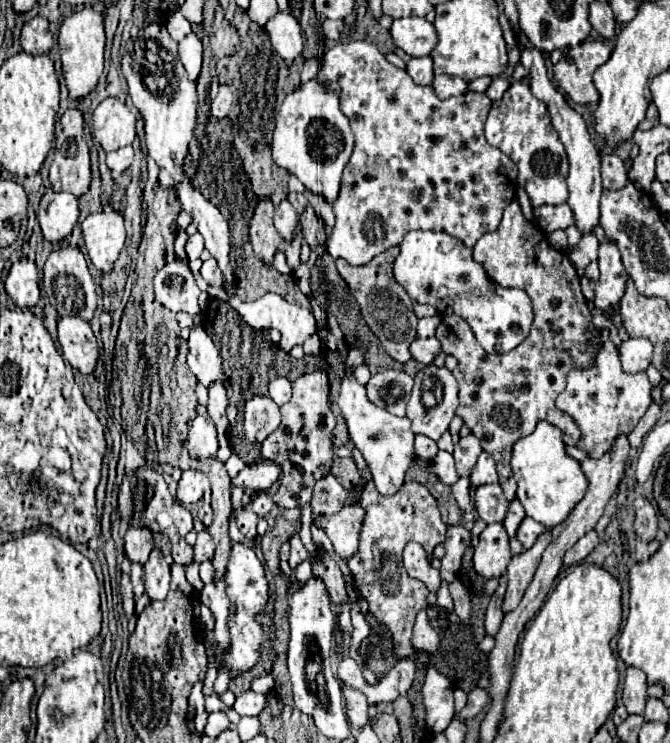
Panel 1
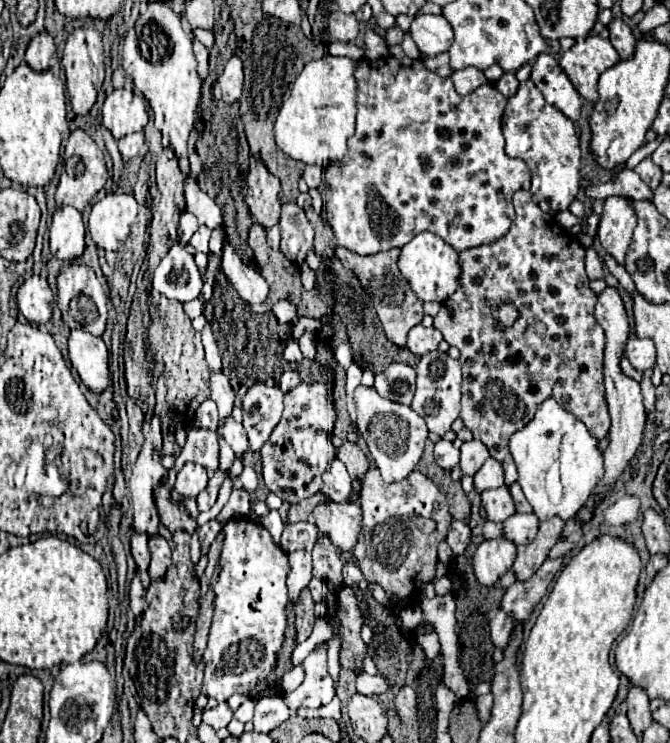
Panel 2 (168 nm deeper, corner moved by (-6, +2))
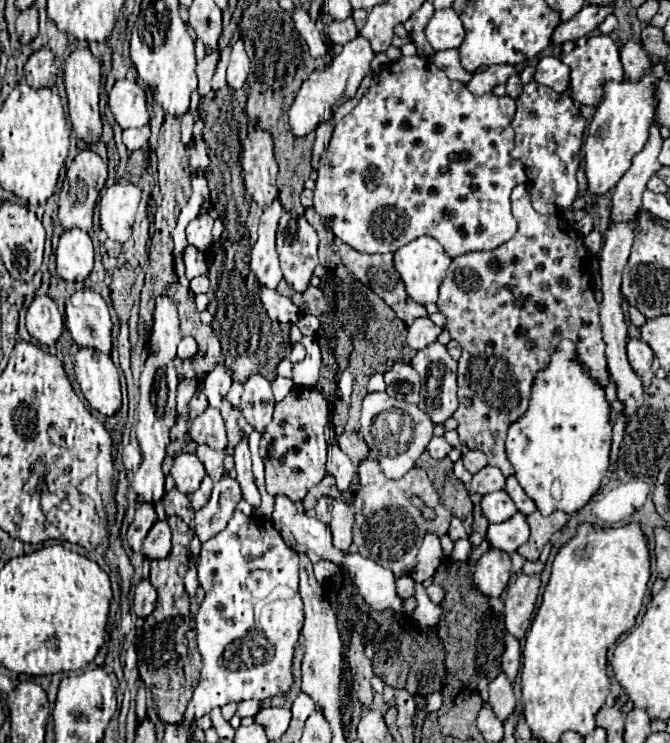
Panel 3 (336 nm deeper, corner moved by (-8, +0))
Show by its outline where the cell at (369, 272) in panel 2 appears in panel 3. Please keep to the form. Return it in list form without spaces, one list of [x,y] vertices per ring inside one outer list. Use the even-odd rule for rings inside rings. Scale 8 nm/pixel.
[[[336,238],[336,246],[338,246],[338,250],[340,250],[340,258],[342,258],[344,266],[346,266],[362,284],[368,284],[368,286],[396,312],[396,316],[398,316],[406,326],[410,326],[416,318],[428,314],[422,304],[416,304],[416,302],[406,294],[404,282],[400,280],[398,272],[394,270],[394,264],[392,264],[392,258],[394,258],[394,256],[392,256],[392,254],[360,254],[360,252],[356,252],[352,246],[344,244],[344,242],[338,240],[338,238]]]

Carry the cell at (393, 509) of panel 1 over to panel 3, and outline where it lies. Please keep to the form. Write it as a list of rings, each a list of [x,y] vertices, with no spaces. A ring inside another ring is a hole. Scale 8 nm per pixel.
[[[366,458],[358,466],[358,478],[360,478],[360,486],[354,498],[356,520],[352,528],[352,536],[358,552],[366,558],[376,560],[380,566],[390,568],[396,578],[412,574],[422,538],[426,536],[426,532],[436,532],[438,536],[444,536],[452,520],[450,510],[440,506],[432,482],[428,480],[426,472],[420,468],[408,470],[400,480],[390,480],[384,476],[380,464],[374,458]],[[412,496],[420,496],[430,508],[434,508],[436,518],[434,520],[424,518],[422,512],[412,504]]]

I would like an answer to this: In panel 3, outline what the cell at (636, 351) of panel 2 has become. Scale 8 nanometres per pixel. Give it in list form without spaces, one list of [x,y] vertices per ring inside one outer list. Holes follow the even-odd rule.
[[[632,338],[632,340],[628,340],[626,350],[628,350],[628,362],[630,362],[632,370],[634,370],[638,376],[642,376],[644,372],[650,370],[654,352],[652,352],[652,348],[650,348],[646,342]]]

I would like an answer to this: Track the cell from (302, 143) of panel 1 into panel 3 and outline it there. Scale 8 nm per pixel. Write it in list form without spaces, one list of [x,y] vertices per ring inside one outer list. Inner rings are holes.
[[[356,36],[352,42],[348,42],[342,50],[342,54],[338,54],[332,64],[320,72],[312,72],[310,78],[302,84],[294,104],[288,110],[288,118],[290,118],[290,128],[294,132],[294,136],[302,138],[306,136],[310,130],[318,128],[320,122],[332,118],[334,114],[334,106],[340,100],[348,100],[356,94],[356,88],[360,86],[362,78],[370,72],[370,62],[374,58],[372,46],[368,44],[368,40],[364,40],[364,36]]]

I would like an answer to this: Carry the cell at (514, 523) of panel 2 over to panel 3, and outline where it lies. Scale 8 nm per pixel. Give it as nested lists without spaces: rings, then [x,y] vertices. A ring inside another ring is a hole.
[[[516,514],[506,522],[500,524],[490,524],[486,530],[486,540],[490,548],[498,548],[502,552],[516,552],[518,546],[528,542],[530,538],[530,528],[524,520],[524,514]]]

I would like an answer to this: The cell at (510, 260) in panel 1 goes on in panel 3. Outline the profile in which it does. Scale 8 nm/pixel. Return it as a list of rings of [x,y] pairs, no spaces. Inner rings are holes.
[[[518,184],[512,190],[512,214],[518,222],[518,232],[514,238],[490,252],[468,252],[454,258],[444,282],[440,284],[438,298],[438,310],[448,320],[446,330],[462,346],[462,356],[458,360],[460,406],[454,412],[454,420],[458,422],[456,432],[464,446],[470,450],[482,450],[488,464],[500,468],[504,476],[514,474],[514,468],[504,452],[506,430],[526,412],[534,374],[548,364],[550,354],[556,350],[560,340],[568,338],[576,342],[576,352],[588,374],[600,380],[602,386],[608,384],[606,344],[602,340],[598,314],[600,306],[594,300],[590,254],[584,248],[582,236],[560,216],[538,214],[530,204],[526,184]]]

